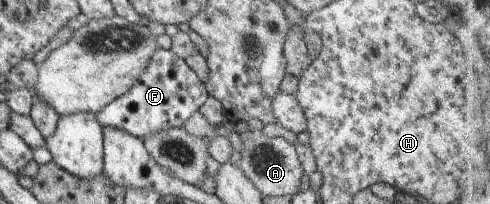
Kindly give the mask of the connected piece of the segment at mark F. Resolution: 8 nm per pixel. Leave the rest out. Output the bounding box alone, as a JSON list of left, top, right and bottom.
[95,48,207,140]

